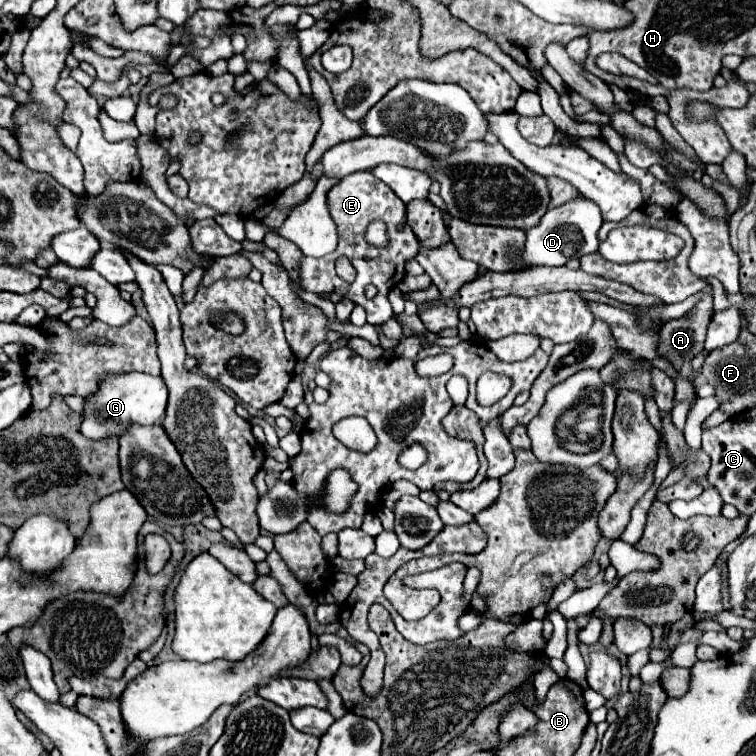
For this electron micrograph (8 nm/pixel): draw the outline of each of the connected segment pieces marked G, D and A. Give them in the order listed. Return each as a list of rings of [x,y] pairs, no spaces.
[[[123,372],[123,374],[105,374],[99,378],[97,390],[91,396],[85,396],[83,412],[83,424],[81,432],[83,436],[91,440],[105,440],[107,436],[117,436],[131,428],[131,424],[147,426],[157,424],[165,416],[167,406],[167,388],[161,376],[151,376],[143,372]]]
[[[579,198],[573,202],[563,204],[561,208],[545,212],[539,226],[527,230],[525,248],[519,254],[521,268],[535,268],[535,266],[563,266],[571,258],[581,258],[583,254],[591,254],[597,250],[597,230],[601,228],[601,210],[595,202],[587,198]]]
[[[707,294],[691,312],[661,326],[657,350],[669,364],[673,364],[673,368],[685,366],[699,352],[703,352],[705,330],[711,320],[711,314],[713,296]]]

